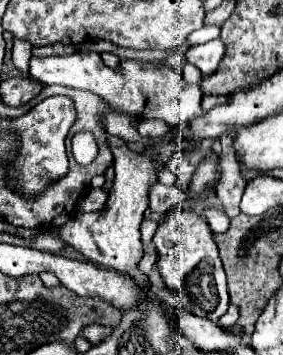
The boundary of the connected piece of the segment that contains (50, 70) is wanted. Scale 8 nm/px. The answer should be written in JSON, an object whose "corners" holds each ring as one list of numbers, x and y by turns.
{"corners":[[74,52,68,56,48,56,30,58,30,74,40,84,62,84,70,88,90,90,100,96,110,108,124,114,134,114,142,118,164,120,170,128,188,128,192,118,204,116,202,110,202,90,196,84,188,84,182,76,182,68,164,66,164,62,138,62,128,60,118,66,118,70,108,68,100,54,96,52]]}

